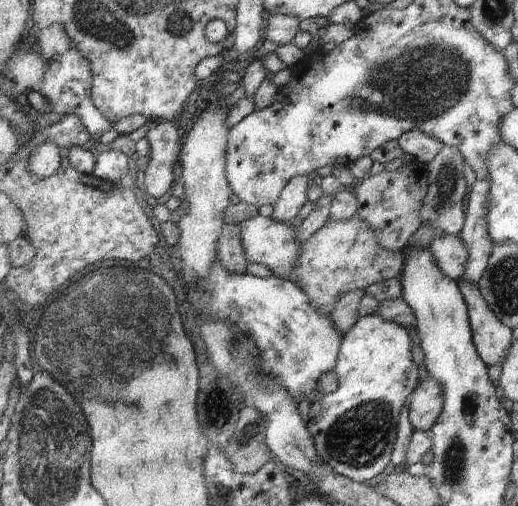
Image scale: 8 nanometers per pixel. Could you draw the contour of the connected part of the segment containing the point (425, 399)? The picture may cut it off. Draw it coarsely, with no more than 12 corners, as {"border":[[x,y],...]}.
{"border":[[422,381],[408,402],[413,427],[431,431],[443,413],[443,385]]}

